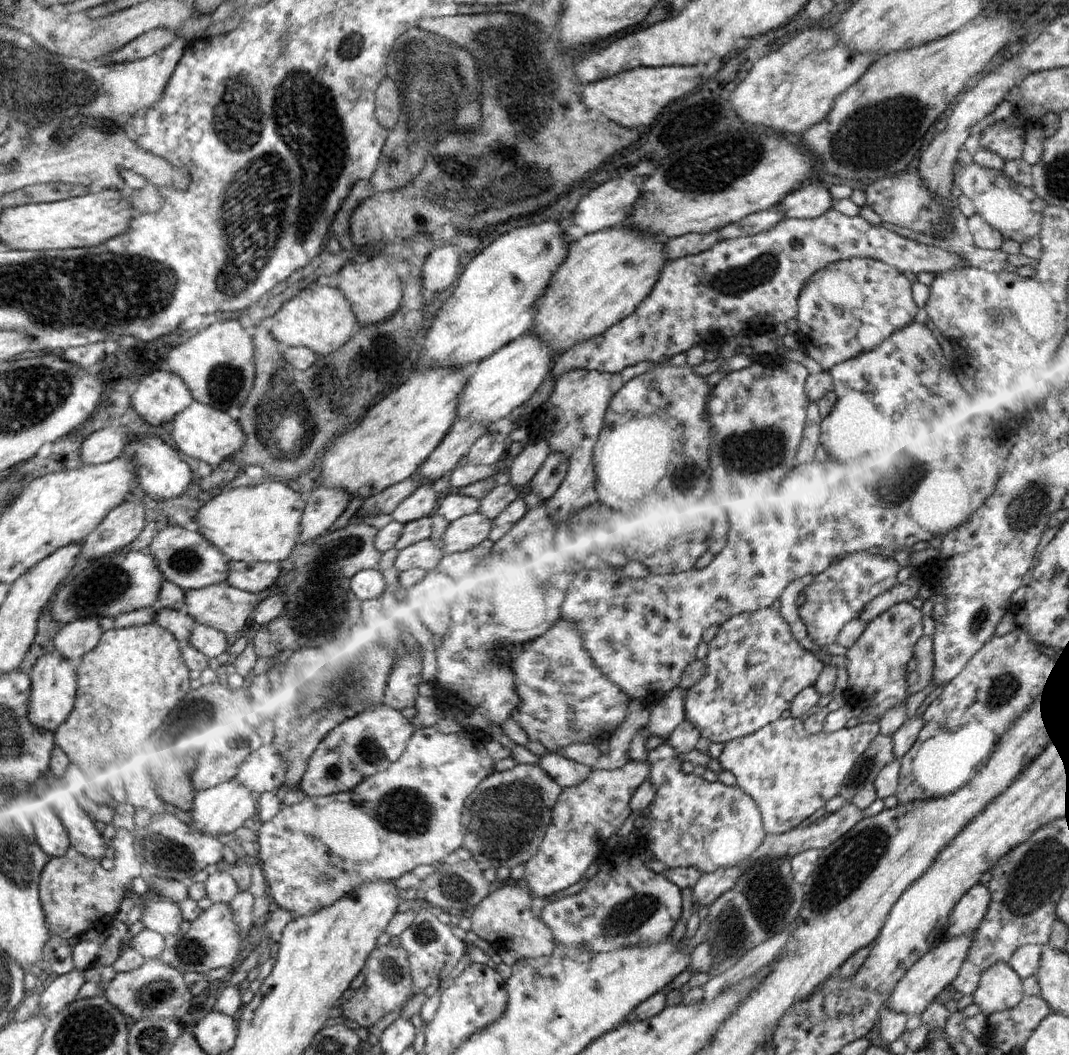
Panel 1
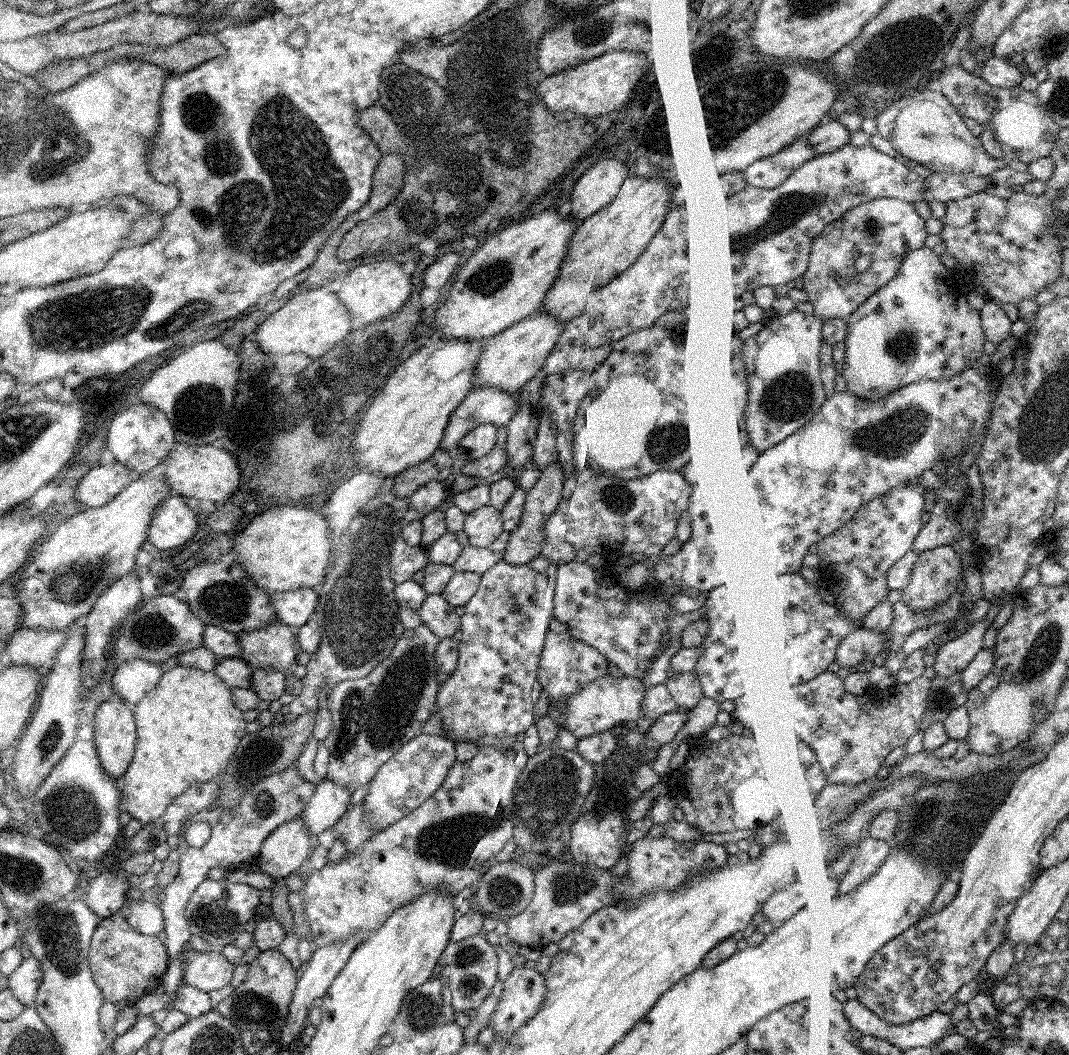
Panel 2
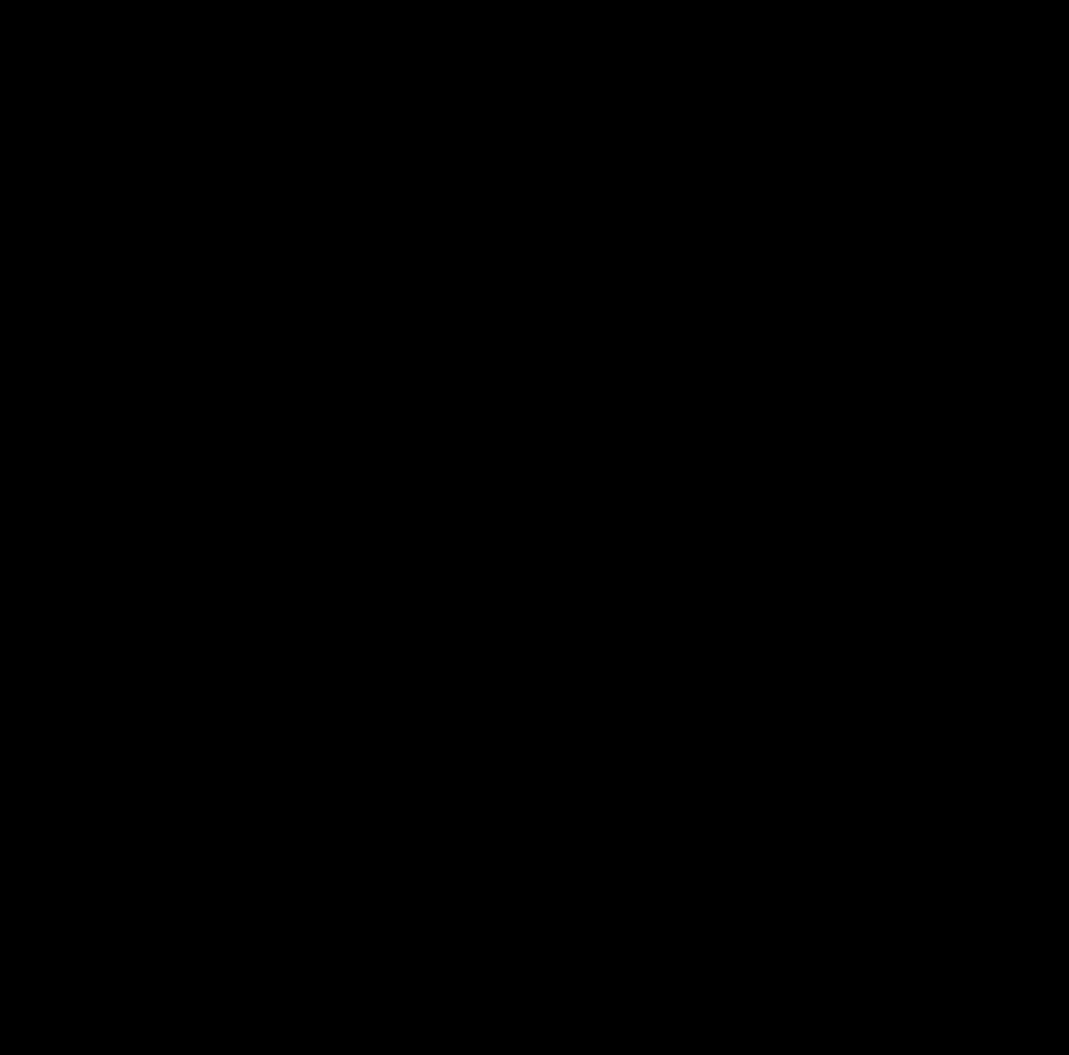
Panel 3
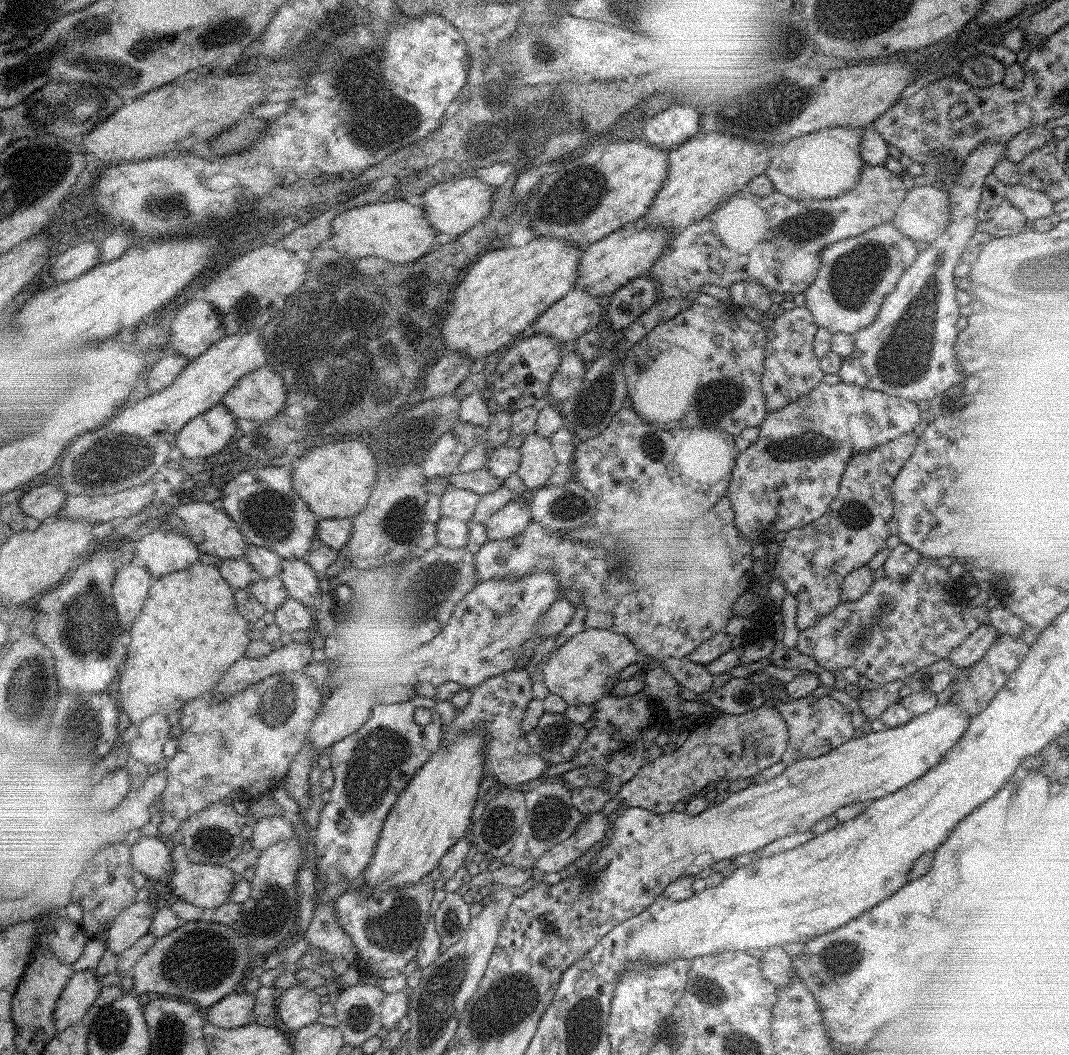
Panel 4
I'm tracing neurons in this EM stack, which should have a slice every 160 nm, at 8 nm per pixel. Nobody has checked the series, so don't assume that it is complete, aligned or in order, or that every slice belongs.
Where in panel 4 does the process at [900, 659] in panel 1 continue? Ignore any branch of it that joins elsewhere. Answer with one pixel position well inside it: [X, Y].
[903, 560]

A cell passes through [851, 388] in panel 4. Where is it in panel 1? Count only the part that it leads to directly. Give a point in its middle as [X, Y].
[925, 488]

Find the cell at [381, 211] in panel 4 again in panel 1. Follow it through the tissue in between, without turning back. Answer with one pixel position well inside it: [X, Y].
[322, 320]

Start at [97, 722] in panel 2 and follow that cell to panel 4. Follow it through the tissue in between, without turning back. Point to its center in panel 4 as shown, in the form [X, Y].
[131, 586]

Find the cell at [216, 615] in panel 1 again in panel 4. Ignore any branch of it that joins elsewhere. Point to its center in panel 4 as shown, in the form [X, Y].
[301, 583]

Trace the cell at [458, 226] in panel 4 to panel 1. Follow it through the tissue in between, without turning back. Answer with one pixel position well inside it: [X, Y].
[373, 292]

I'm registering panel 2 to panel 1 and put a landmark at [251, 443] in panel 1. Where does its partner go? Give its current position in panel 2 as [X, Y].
[239, 466]

